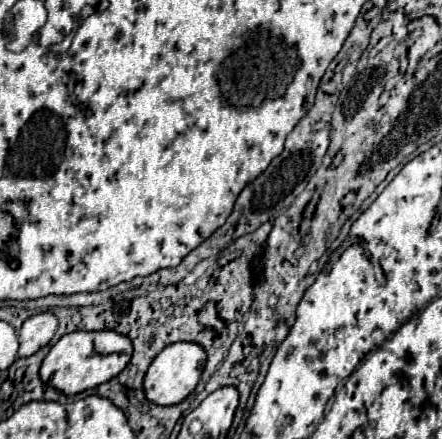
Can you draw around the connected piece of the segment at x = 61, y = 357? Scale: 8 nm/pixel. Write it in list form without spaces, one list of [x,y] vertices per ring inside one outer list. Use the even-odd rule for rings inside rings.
[[[97,330],[97,332],[71,332],[65,334],[55,346],[51,346],[49,354],[41,364],[41,380],[61,390],[67,396],[75,396],[83,390],[95,388],[111,378],[115,378],[131,360],[133,344],[125,334],[115,330]]]

